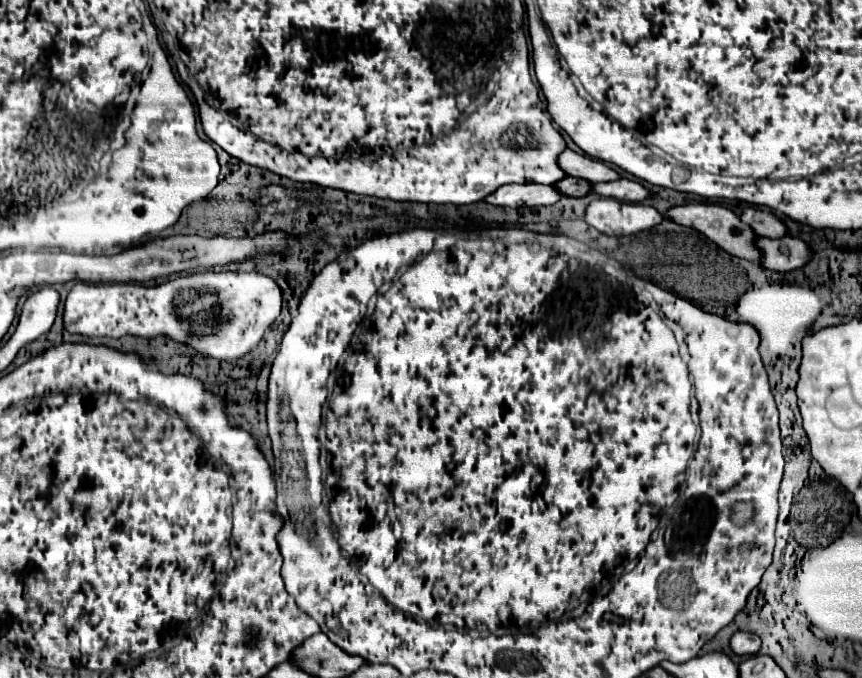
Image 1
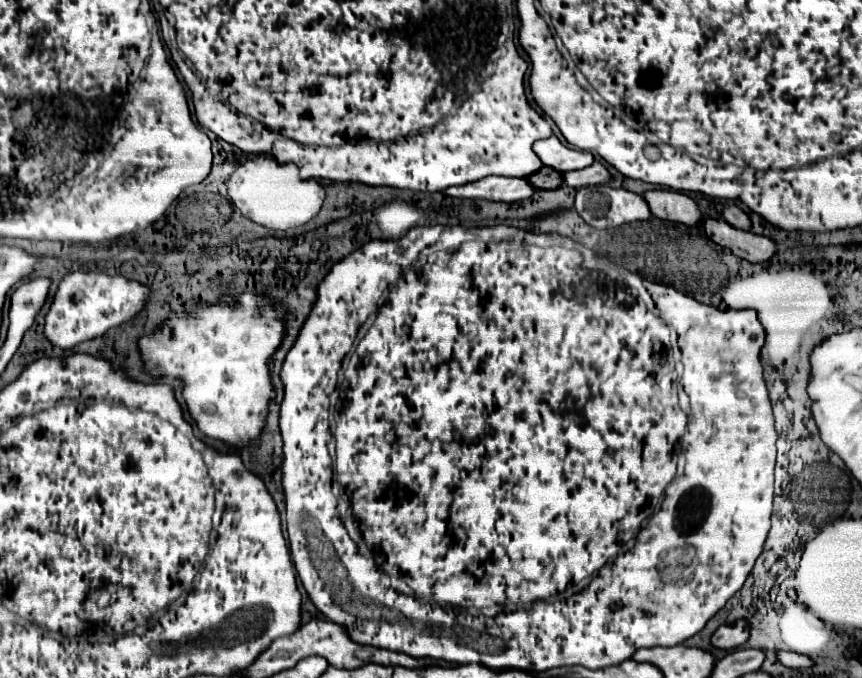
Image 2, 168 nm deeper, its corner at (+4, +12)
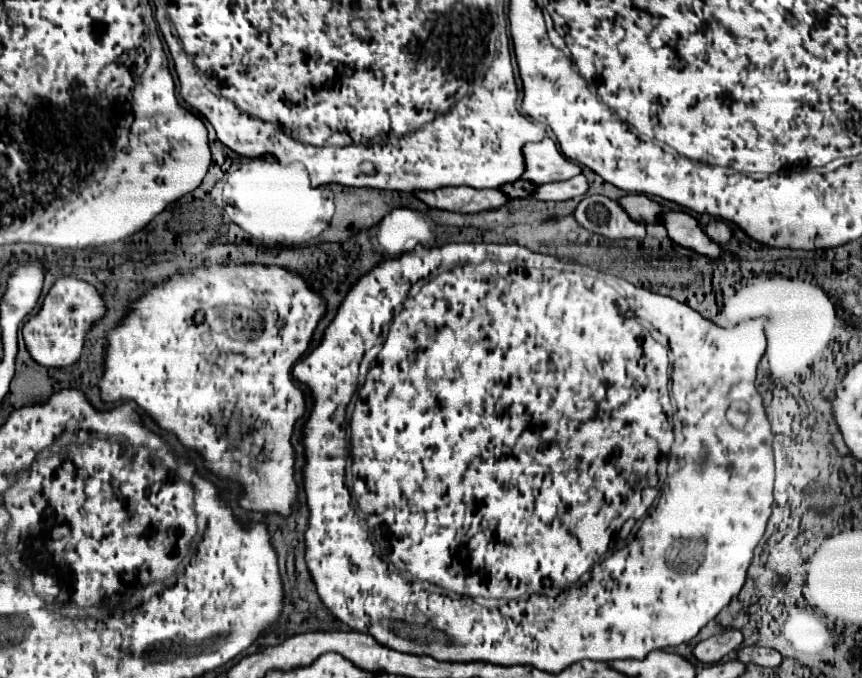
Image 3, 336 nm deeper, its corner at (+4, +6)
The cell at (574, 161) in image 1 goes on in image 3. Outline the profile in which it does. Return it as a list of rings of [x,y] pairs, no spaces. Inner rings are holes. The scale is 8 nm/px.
[[[550,137],[538,143],[526,143],[522,147],[524,155],[524,175],[522,179],[530,183],[552,183],[566,181],[580,175],[580,167],[566,159]]]

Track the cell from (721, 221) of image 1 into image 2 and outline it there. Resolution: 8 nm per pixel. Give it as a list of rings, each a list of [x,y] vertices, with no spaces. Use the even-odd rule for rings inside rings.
[[[654,189],[654,191],[646,191],[644,199],[648,201],[652,215],[658,219],[676,221],[676,223],[684,223],[690,227],[700,227],[706,219],[700,205],[692,197],[680,191]]]

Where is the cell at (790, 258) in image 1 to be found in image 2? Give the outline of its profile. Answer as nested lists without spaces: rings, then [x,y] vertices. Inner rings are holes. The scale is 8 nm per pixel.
[[[704,219],[704,233],[718,245],[730,249],[736,257],[750,263],[764,263],[776,255],[776,243],[770,237],[742,231],[728,225],[724,219]]]

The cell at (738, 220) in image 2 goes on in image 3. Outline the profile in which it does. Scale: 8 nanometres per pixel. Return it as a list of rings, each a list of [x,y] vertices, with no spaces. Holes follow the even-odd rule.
[[[712,219],[712,221],[704,227],[704,233],[706,233],[712,241],[722,243],[722,245],[732,239],[732,229],[730,229],[730,225],[724,223],[724,221],[718,221],[718,219]]]

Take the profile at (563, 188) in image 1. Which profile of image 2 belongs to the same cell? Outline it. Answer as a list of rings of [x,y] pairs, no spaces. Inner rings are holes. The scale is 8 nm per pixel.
[[[542,167],[540,171],[536,171],[534,175],[528,177],[528,181],[536,187],[536,189],[556,189],[564,183],[562,179],[562,173],[556,171],[556,169],[548,169],[548,167]]]

